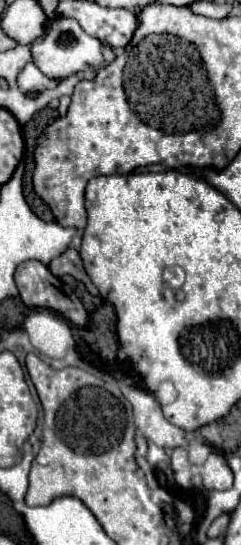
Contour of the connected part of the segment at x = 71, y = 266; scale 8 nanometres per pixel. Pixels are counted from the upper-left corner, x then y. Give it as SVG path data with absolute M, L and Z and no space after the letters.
M73 248L65 250L59 258L55 258L55 260L49 264L49 270L51 270L55 276L59 276L59 278L61 278L61 276L73 276L73 278L77 278L79 282L85 284L85 288L89 290L89 294L99 296L97 288L93 286L91 278L87 276L87 272L85 272L85 268L83 268L83 262L81 262L77 250L73 250Z

